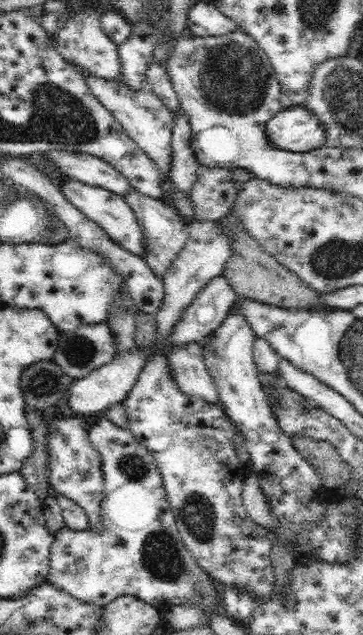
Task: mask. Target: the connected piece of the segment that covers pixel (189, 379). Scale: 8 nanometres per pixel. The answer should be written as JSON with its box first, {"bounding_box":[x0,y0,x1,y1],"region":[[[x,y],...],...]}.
{"bounding_box":[167,344,219,403],"region":[[[203,344],[174,346],[167,356],[174,382],[188,396],[219,403],[219,394],[206,366]]]}

